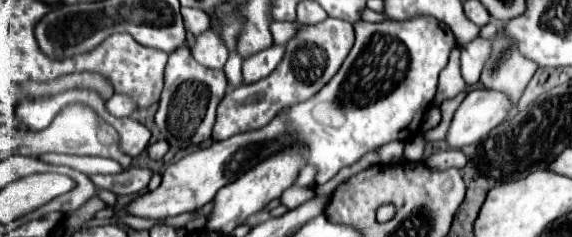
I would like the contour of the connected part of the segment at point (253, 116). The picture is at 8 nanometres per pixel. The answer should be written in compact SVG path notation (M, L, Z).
M327 17L315 25L299 25L295 37L291 37L285 45L283 61L269 77L251 85L239 85L231 93L225 93L217 107L217 119L211 137L215 141L223 141L237 133L265 127L279 111L313 97L337 73L349 49L353 47L353 41L353 25L343 19Z

